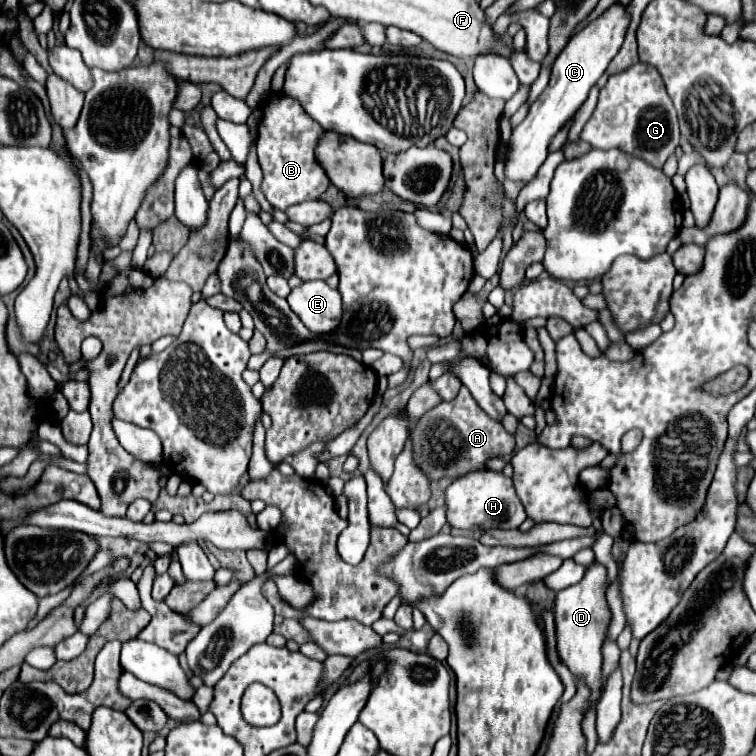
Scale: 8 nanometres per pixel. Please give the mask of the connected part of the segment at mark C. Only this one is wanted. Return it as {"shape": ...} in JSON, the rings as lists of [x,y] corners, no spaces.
{"shape":[[[612,5],[596,21],[592,21],[588,27],[576,33],[570,39],[570,43],[562,49],[562,53],[554,61],[548,87],[530,105],[526,119],[518,127],[514,127],[508,139],[508,153],[504,163],[506,181],[518,181],[526,185],[534,179],[540,165],[548,157],[550,141],[566,125],[566,121],[582,107],[582,103],[588,99],[590,89],[596,85],[596,81],[602,77],[612,57],[622,47],[626,27],[628,27],[628,17],[624,13],[624,5]]]}

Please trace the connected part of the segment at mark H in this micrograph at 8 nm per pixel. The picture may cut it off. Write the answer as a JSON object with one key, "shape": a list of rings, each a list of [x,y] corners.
{"shape":[[[474,471],[458,477],[446,489],[446,505],[448,523],[456,529],[516,529],[526,519],[524,505],[514,491],[514,483],[502,471]]]}

